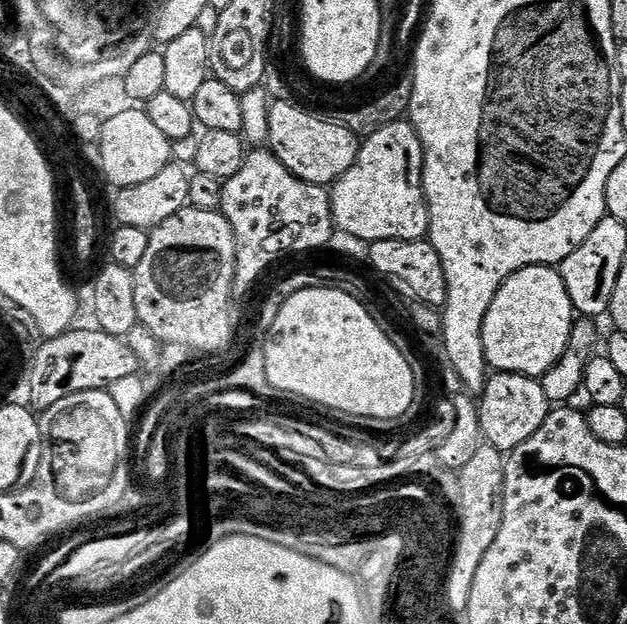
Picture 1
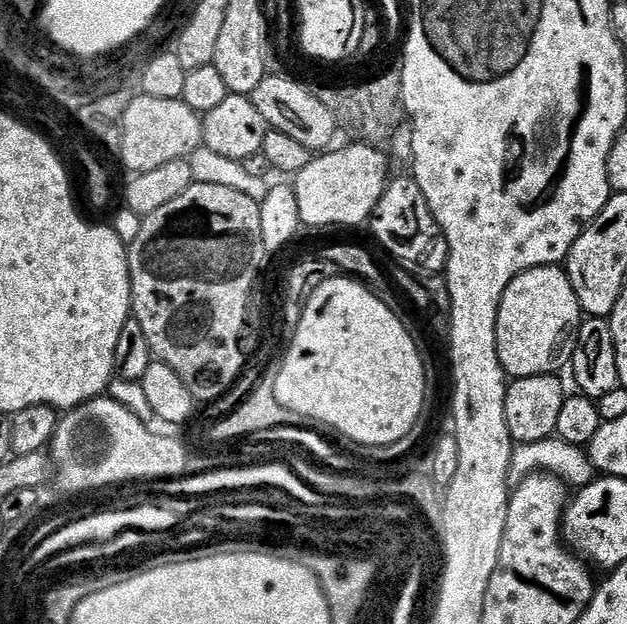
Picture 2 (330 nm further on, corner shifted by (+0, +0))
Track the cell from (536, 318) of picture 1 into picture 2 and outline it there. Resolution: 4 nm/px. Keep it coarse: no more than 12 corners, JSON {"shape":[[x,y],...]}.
{"shape":[[563,267],[514,277],[496,349],[518,380],[571,365],[580,303]]}

